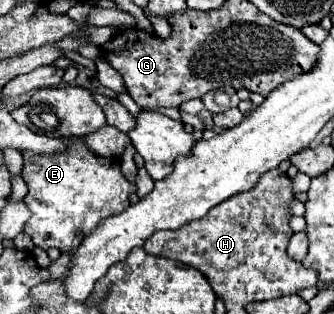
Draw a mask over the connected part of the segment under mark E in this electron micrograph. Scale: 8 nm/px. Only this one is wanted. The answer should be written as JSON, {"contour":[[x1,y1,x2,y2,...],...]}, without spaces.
{"contour":[[70,137,68,141,72,141,72,145,68,145,68,149,64,149,64,153,34,153,28,161,24,161,22,179,28,187,24,203,28,205,28,209,32,213,32,217,24,225,24,233,40,249,56,247,60,251,68,251,68,249,78,247,82,243,82,239,88,237,102,219,128,209,128,205,130,205,128,195,136,191,136,185,130,183,122,175,118,159,94,155,92,149,88,149,88,145,84,145,82,137]]}

